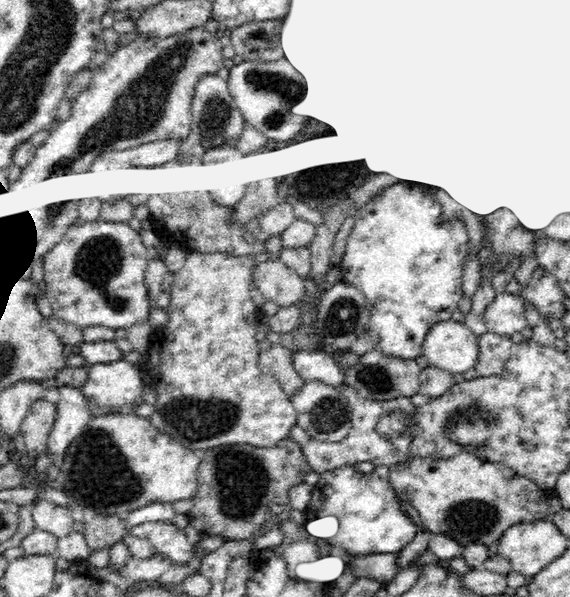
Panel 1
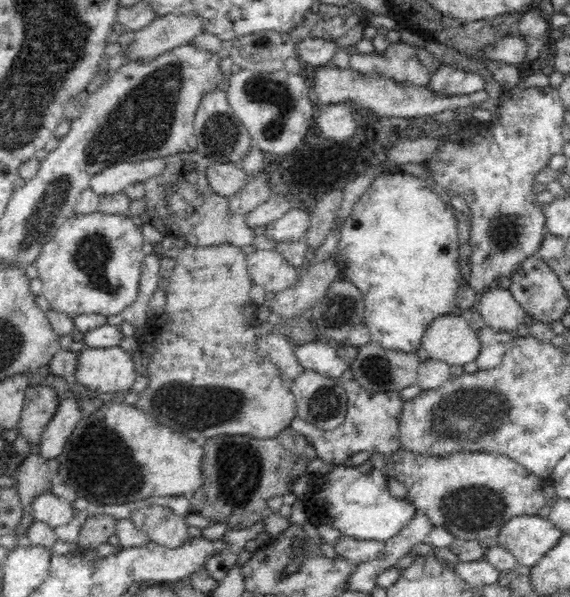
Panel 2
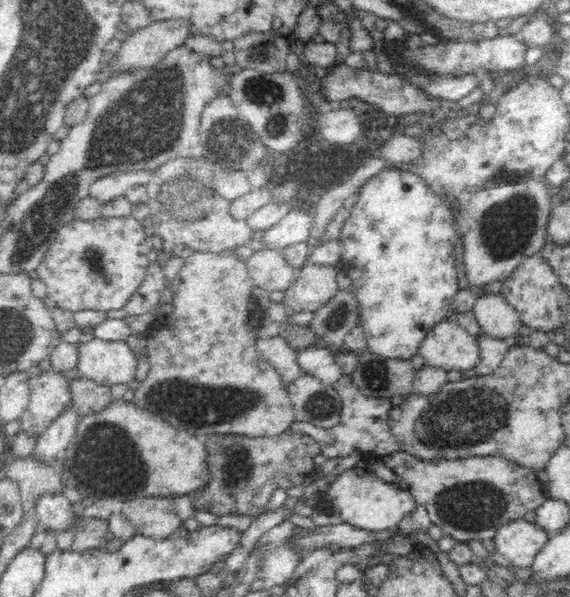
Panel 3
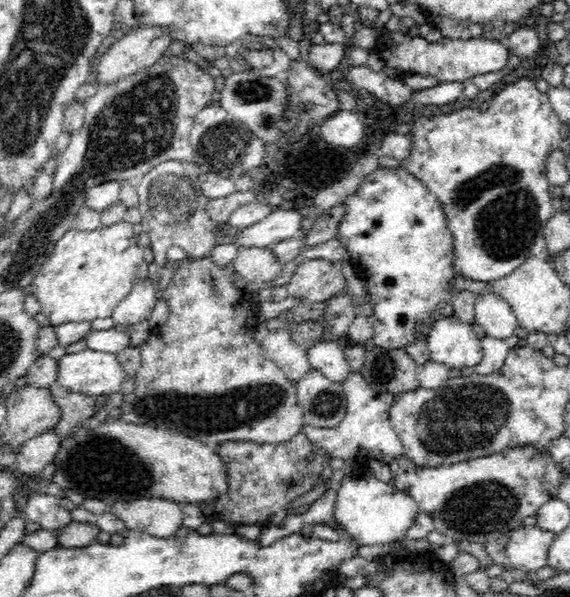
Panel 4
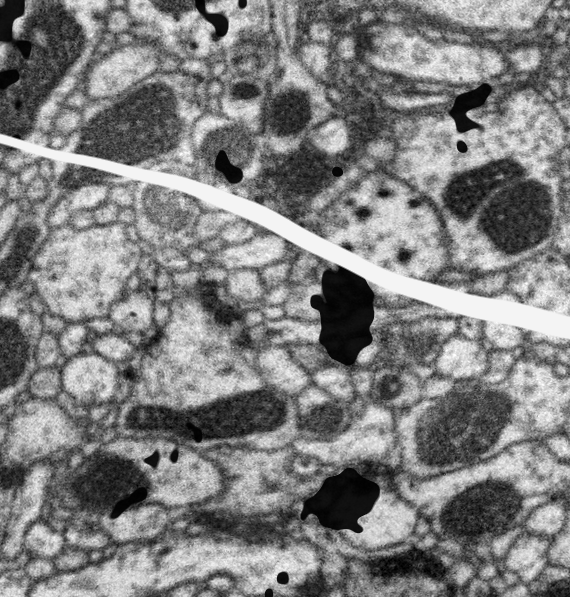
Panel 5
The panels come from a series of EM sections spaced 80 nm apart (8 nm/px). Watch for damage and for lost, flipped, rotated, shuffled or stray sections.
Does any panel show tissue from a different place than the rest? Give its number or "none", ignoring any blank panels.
none

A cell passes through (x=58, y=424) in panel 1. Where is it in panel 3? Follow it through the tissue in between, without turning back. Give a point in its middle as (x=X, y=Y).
(x=52, y=443)

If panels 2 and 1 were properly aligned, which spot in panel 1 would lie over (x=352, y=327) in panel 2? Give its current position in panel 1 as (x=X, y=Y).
(x=354, y=338)

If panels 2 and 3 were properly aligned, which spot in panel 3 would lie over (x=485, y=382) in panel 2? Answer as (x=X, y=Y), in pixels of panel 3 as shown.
(x=482, y=386)

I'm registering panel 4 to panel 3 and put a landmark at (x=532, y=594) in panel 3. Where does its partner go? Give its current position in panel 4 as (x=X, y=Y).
(x=542, y=594)

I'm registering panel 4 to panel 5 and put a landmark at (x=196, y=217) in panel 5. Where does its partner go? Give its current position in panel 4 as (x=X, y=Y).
(x=198, y=209)

